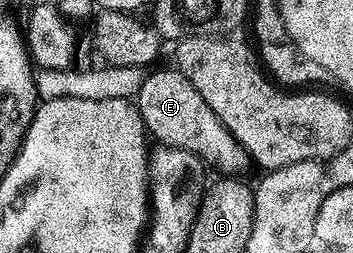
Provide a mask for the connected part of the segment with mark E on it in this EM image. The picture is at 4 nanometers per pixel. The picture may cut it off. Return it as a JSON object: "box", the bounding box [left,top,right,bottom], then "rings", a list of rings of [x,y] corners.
{"box":[137,68,253,176],"rings":[[[178,68],[148,73],[139,89],[137,105],[146,133],[156,143],[187,150],[206,165],[208,162],[216,166],[223,176],[243,176],[247,169],[252,169],[253,163],[243,145],[231,135],[225,124],[221,124],[217,112],[205,104],[201,92],[193,88],[193,84]]]}

